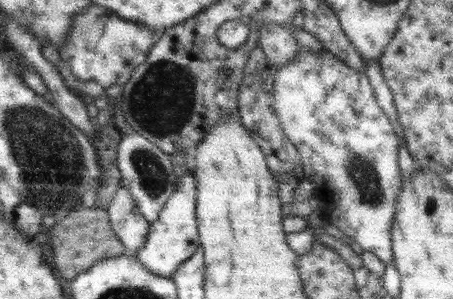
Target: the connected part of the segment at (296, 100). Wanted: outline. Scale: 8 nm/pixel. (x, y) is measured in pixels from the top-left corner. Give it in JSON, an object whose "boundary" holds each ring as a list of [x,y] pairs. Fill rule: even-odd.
{"boundary":[[[299,46],[299,52],[293,61],[289,61],[285,65],[277,65],[273,68],[275,76],[273,79],[272,94],[272,111],[274,115],[278,117],[280,121],[280,129],[283,129],[288,141],[292,143],[294,149],[299,153],[302,164],[302,179],[309,179],[316,186],[316,192],[320,193],[326,191],[330,198],[326,198],[328,202],[332,202],[330,205],[330,223],[334,227],[338,227],[340,231],[348,235],[354,240],[364,251],[373,253],[376,257],[384,263],[390,263],[394,261],[392,246],[392,228],[395,222],[397,195],[402,186],[401,170],[398,166],[398,151],[399,142],[397,135],[394,132],[394,128],[391,125],[388,117],[383,113],[380,105],[376,102],[372,86],[368,80],[366,72],[354,71],[351,67],[348,67],[341,59],[338,59],[333,53],[329,51],[311,51],[311,49],[301,49]]]}

